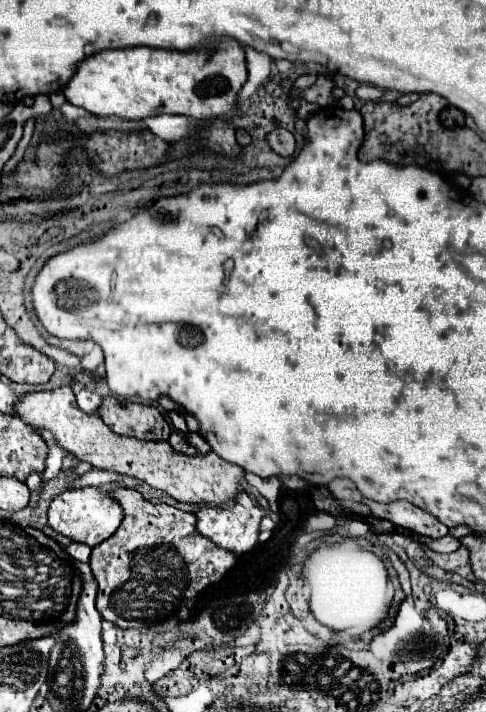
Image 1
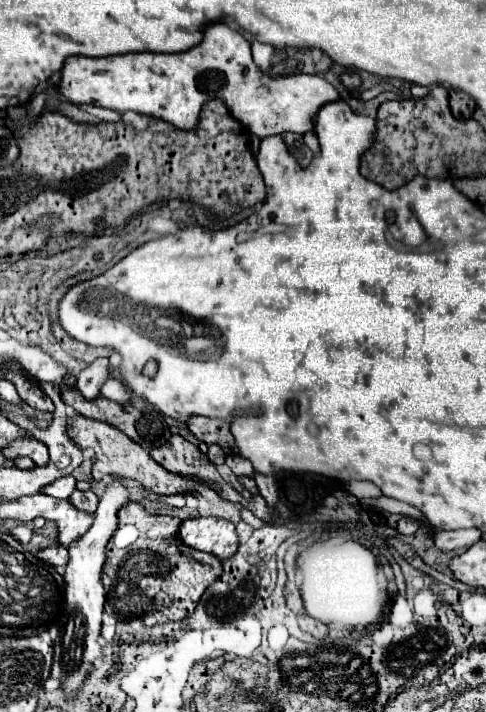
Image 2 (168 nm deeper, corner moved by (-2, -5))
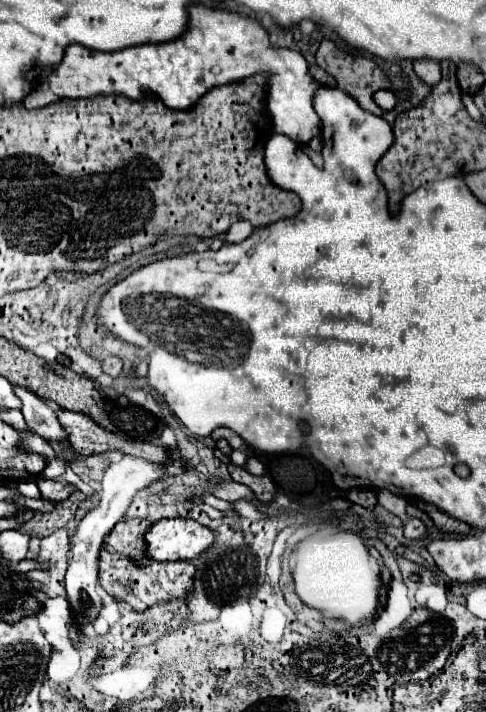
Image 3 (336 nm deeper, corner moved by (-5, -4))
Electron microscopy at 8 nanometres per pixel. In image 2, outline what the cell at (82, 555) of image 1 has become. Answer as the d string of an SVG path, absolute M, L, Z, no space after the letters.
M50 546L50 548L44 548L36 554L38 560L50 564L50 566L66 566L68 564L68 550L64 546Z

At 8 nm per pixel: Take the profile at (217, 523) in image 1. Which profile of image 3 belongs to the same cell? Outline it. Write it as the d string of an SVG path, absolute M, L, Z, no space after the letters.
M161 519L147 531L147 547L155 561L183 561L211 549L215 537L215 531L195 519Z

